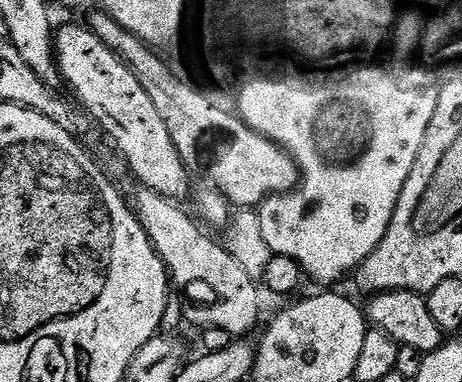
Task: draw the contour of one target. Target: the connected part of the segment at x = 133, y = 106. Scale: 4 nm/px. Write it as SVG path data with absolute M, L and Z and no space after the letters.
M87 26L64 27L55 32L54 46L56 49L56 65L60 68L60 78L70 90L76 94L75 102L116 142L118 150L124 154L124 159L128 162L128 167L132 170L131 178L139 182L147 189L152 189L154 193L173 201L183 201L188 195L188 171L189 164L184 162L184 158L174 149L174 141L170 141L170 133L166 130L166 124L162 122L158 109L154 109L154 101L150 101L150 93L138 85L138 77L126 69L126 65L94 33L88 30Z

